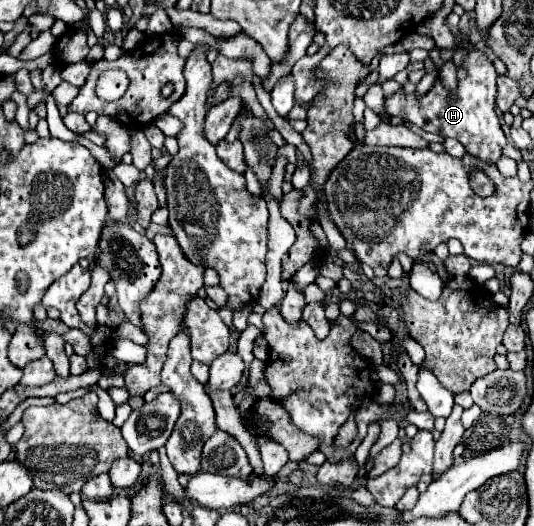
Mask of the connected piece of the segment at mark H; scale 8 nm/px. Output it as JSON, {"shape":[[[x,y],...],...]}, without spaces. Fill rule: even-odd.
{"shape":[[[466,48],[464,62],[456,66],[458,86],[452,94],[448,94],[444,84],[436,80],[436,84],[424,96],[416,96],[416,92],[394,92],[390,98],[386,98],[386,112],[418,126],[424,132],[456,138],[470,154],[478,156],[480,160],[496,162],[502,156],[502,148],[506,144],[506,136],[500,128],[500,118],[494,106],[496,78],[498,74],[490,58],[476,48]]]}

